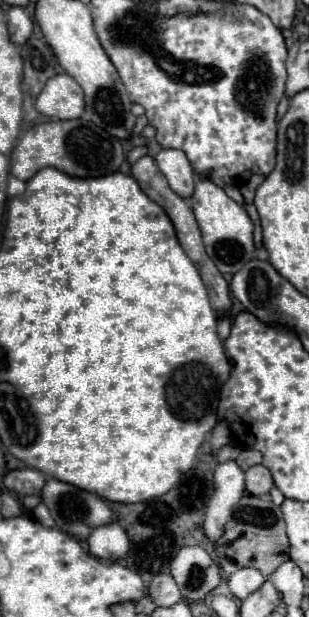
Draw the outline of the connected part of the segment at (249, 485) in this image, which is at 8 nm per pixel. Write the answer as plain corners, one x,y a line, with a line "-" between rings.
256,464
246,472
246,490
248,490
248,494
268,496
272,488
274,488
274,480
272,480
270,470
266,466

